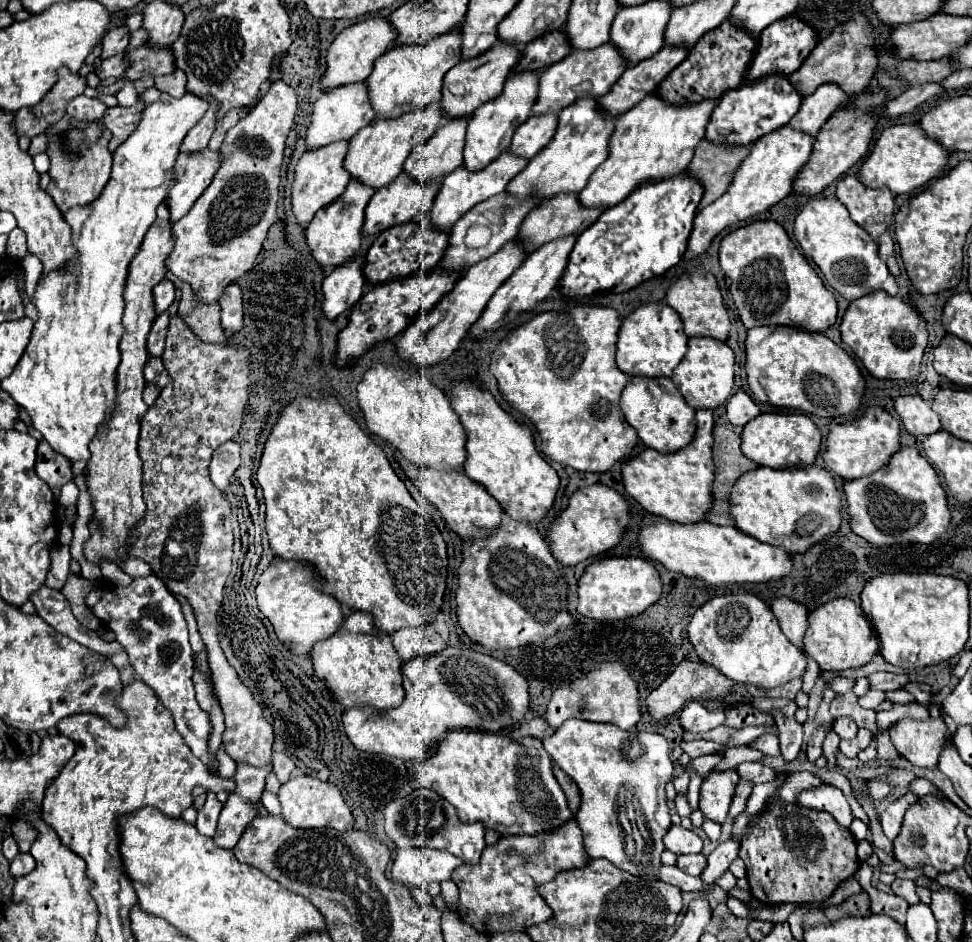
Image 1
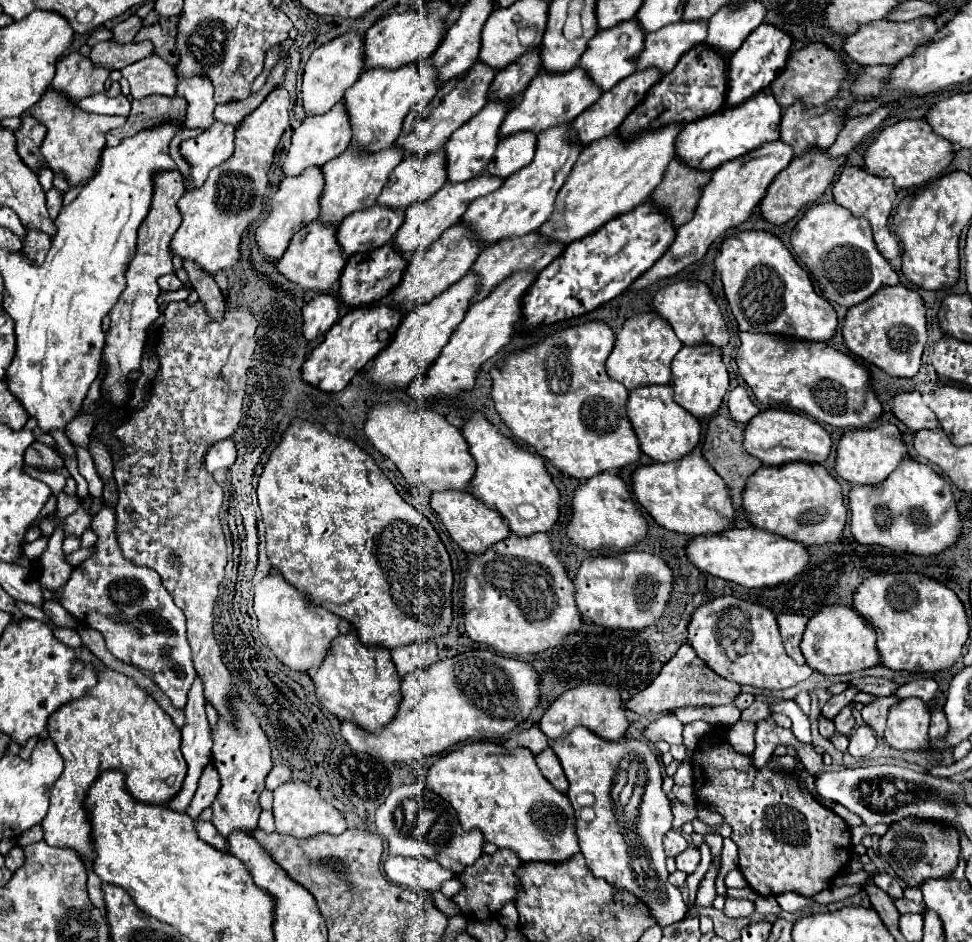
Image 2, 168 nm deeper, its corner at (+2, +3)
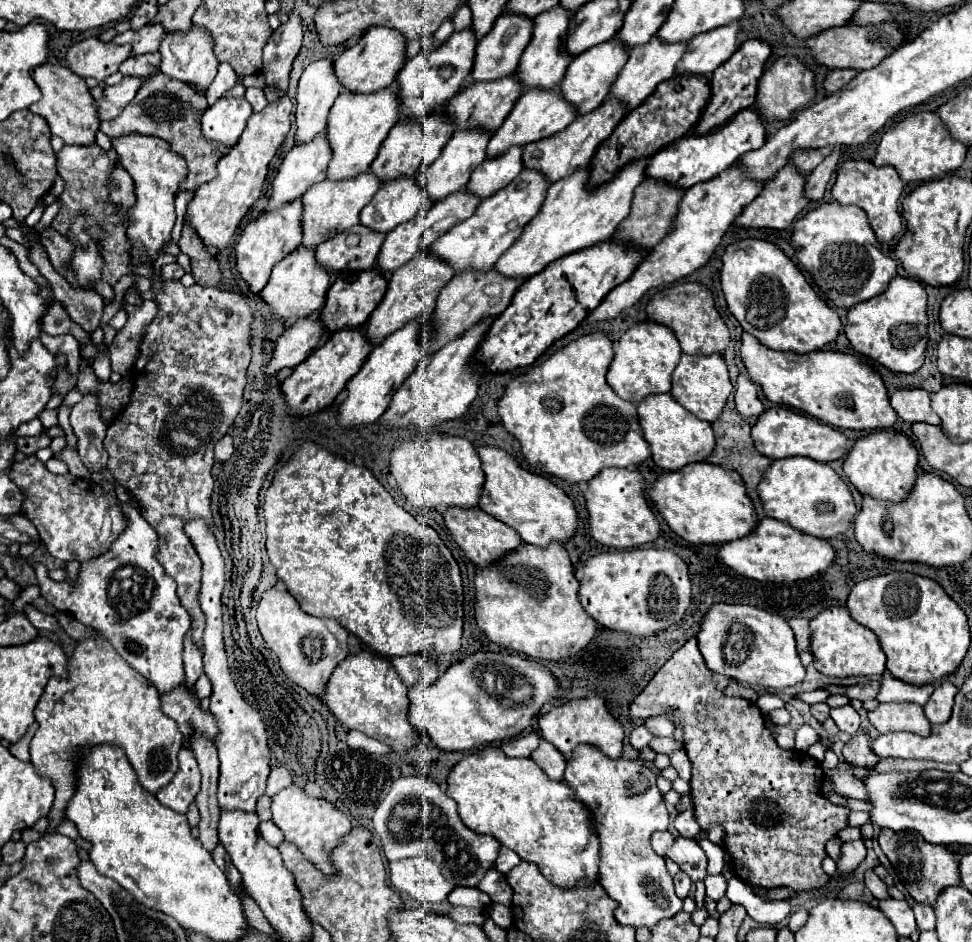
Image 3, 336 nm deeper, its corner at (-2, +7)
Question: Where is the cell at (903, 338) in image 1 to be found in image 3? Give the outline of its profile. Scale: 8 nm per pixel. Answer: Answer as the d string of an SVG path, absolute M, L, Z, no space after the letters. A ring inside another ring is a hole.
M896 276L886 292L868 302L850 308L846 336L858 354L864 354L892 372L912 374L920 370L928 344L928 316L926 316L926 290L914 278Z

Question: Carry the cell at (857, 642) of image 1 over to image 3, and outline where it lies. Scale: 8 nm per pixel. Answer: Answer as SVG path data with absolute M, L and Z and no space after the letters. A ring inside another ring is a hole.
M832 606L822 610L810 622L810 630L810 650L814 654L814 668L824 676L876 676L886 670L886 656L880 648L878 636L870 628L856 624L856 620L852 620L844 606Z

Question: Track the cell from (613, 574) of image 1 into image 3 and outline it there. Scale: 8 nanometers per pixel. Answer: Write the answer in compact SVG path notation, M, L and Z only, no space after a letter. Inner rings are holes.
M622 550L592 556L582 568L580 604L604 628L650 636L678 624L690 606L686 562L672 550Z

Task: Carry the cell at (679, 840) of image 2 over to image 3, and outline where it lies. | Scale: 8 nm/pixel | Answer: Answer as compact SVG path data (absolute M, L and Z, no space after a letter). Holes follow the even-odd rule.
M664 830L664 832L654 832L654 834L652 834L652 848L654 848L656 852L660 852L660 856L666 856L666 852L668 852L668 848L674 844L674 840L676 840L676 836L674 836L672 832L668 832L668 830Z

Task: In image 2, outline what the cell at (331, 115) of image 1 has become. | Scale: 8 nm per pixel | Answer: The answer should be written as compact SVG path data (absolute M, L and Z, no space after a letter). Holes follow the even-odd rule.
M336 104L332 112L326 112L324 116L308 116L300 128L292 134L292 144L286 154L286 160L282 164L284 176L300 176L310 166L324 166L326 162L340 156L352 138L352 128L348 128L348 118L344 118L344 104Z

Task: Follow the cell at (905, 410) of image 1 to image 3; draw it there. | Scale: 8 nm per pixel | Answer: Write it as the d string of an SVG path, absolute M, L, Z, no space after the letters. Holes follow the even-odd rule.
M904 388L890 396L890 404L896 410L896 414L914 424L914 422L926 422L926 424L940 424L940 418L930 408L930 396L922 388Z

